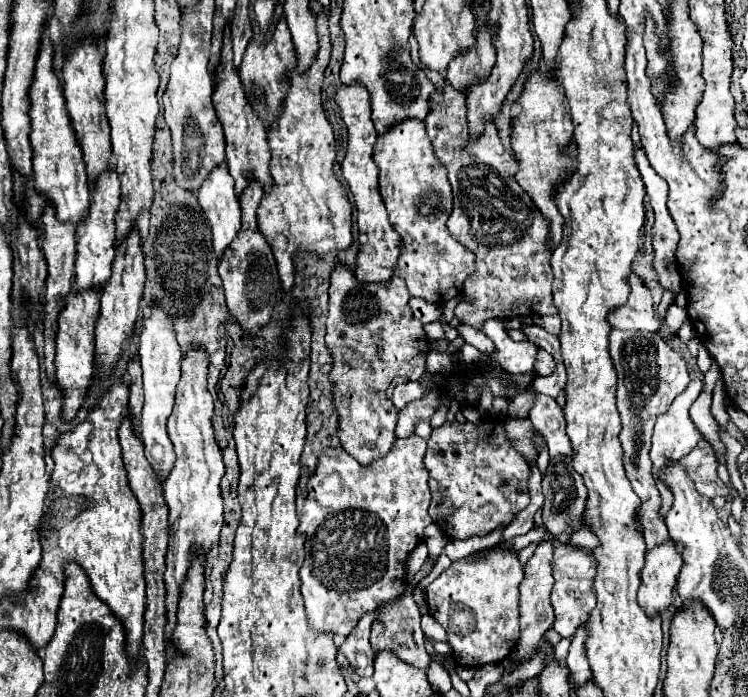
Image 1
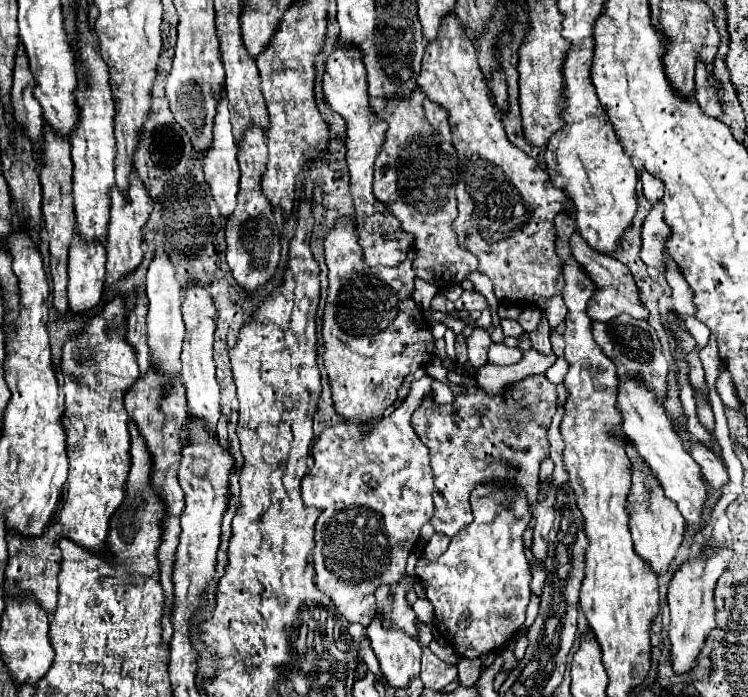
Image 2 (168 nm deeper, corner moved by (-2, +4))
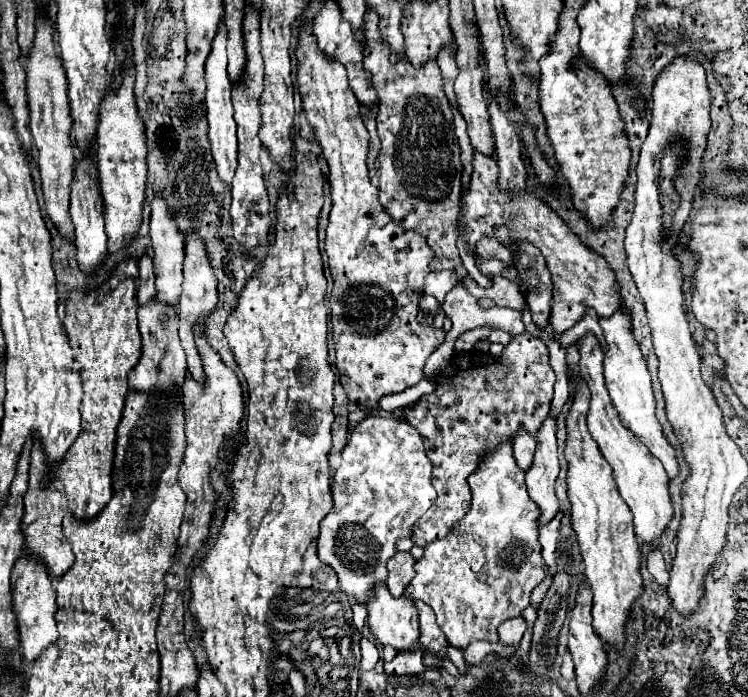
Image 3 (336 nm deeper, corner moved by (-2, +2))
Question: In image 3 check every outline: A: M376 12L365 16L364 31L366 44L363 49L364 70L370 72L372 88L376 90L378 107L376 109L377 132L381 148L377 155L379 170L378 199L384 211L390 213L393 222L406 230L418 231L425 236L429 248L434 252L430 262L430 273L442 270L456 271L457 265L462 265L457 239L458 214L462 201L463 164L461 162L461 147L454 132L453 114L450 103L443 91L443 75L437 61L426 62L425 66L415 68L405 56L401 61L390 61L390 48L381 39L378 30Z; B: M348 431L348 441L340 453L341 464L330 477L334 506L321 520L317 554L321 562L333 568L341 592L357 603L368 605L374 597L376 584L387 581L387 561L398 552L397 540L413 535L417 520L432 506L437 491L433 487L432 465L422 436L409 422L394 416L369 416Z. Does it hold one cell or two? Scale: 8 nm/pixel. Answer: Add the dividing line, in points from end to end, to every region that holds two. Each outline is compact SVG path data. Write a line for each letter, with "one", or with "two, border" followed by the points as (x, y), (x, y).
A: one
B: one

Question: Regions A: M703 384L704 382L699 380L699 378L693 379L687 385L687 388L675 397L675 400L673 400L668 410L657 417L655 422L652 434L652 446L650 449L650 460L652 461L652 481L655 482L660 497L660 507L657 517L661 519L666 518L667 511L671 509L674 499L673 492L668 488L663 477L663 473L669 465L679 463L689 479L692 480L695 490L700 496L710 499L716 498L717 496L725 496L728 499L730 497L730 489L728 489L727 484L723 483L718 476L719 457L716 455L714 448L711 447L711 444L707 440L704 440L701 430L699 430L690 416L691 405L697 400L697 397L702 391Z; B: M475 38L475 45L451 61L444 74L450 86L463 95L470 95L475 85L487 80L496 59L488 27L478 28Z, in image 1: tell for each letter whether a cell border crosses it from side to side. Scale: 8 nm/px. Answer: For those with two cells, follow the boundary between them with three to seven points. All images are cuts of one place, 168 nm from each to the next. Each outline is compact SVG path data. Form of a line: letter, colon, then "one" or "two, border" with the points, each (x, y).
A: two, border (703, 439), (690, 450), (679, 462)
B: one

